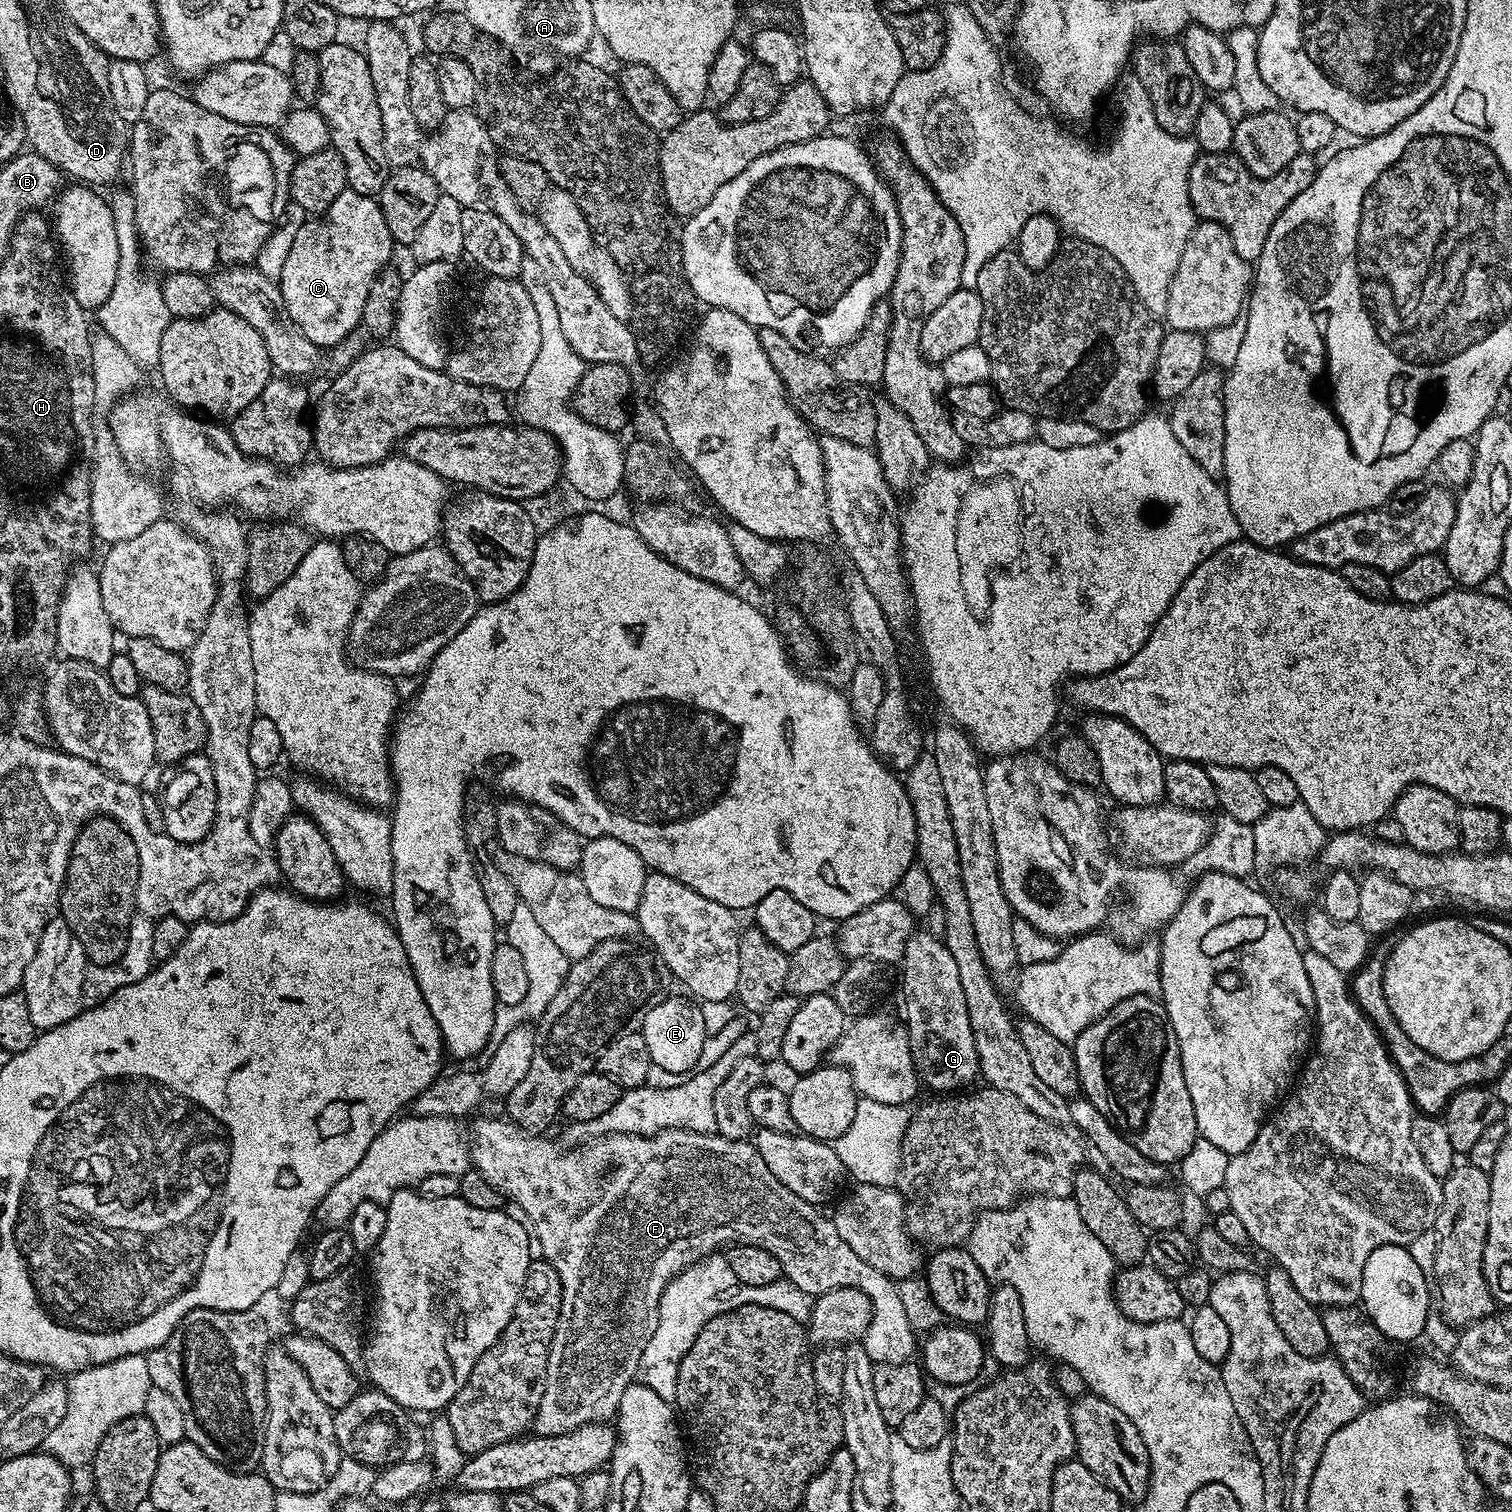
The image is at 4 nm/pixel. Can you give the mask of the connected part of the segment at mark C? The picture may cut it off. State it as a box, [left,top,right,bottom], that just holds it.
[278,188,394,350]

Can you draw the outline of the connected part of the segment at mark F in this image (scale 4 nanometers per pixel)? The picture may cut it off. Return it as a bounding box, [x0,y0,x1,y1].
[468,1116,918,1436]

